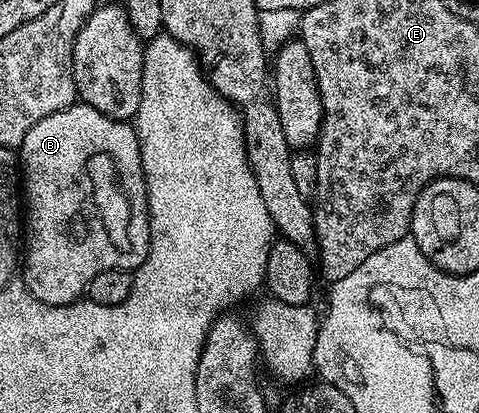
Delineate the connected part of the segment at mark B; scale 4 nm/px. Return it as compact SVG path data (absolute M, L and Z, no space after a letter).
M76 101L71 106L57 113L49 113L49 117L37 121L29 133L25 133L22 143L17 148L17 158L21 164L21 191L25 196L25 250L21 255L21 272L24 285L37 301L45 301L45 305L69 305L82 300L85 292L95 279L109 269L134 272L142 265L151 251L151 230L149 229L149 209L147 208L147 186L145 173L141 165L141 149L134 126L121 119L110 119L105 113L97 113L87 103Z

